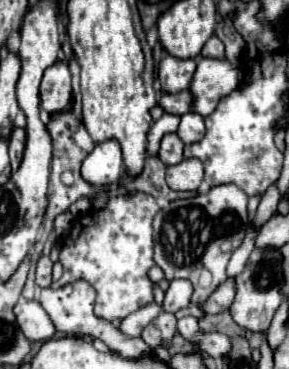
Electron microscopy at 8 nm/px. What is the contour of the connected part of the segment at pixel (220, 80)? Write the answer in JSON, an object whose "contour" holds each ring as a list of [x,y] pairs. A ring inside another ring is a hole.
{"contour":[[[200,57],[190,91],[194,91],[194,109],[200,115],[210,115],[218,101],[238,87],[238,71],[228,59]]]}

